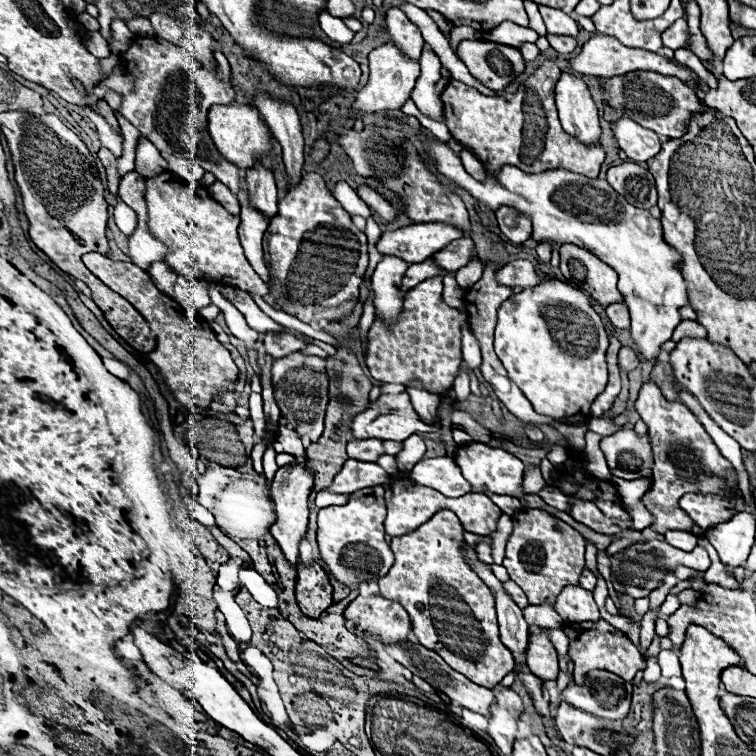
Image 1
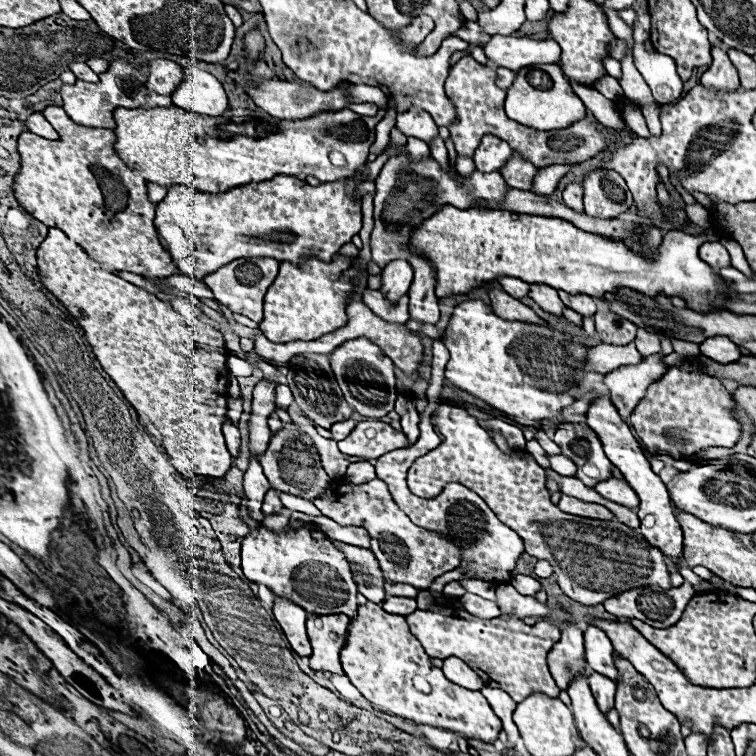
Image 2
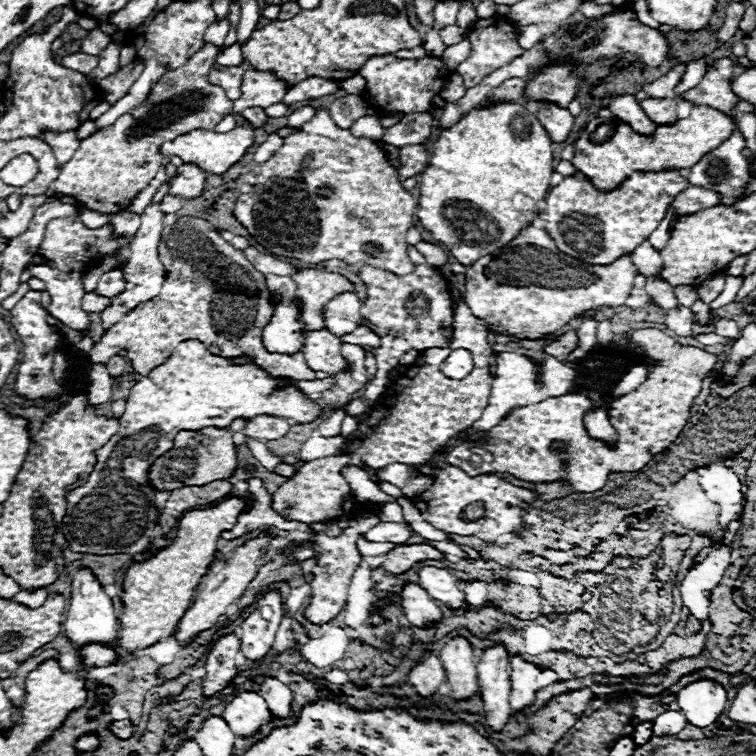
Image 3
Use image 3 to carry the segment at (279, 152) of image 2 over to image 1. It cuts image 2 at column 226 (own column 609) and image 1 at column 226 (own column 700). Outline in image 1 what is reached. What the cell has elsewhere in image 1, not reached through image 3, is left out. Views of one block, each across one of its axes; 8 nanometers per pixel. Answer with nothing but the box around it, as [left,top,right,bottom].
[208,104,272,170]

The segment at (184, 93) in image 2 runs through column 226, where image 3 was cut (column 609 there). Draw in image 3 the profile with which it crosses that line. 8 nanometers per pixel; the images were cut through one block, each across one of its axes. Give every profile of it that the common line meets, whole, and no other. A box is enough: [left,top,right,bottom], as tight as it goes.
[604,96,656,136]

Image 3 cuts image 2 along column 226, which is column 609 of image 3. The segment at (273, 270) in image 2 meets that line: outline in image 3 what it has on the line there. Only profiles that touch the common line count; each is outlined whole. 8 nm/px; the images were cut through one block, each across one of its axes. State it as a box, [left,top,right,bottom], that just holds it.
[464,226,638,338]

